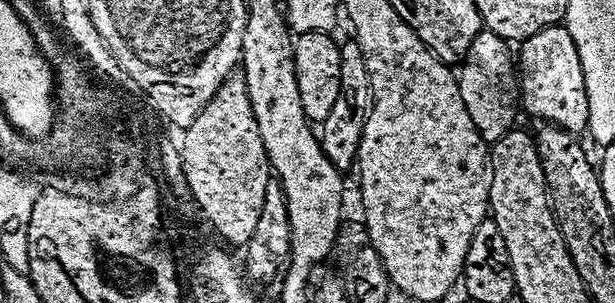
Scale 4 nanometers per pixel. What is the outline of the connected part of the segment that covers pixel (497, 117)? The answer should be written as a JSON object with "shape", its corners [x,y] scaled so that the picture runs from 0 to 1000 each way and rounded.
{"shape":[[[784,96],[769,125],[745,224],[745,300],[754,337],[756,363],[777,429],[785,465],[802,475],[807,459],[824,439],[834,413],[836,376],[826,350],[833,310],[826,297],[808,297],[818,257],[834,248],[833,178],[828,178],[824,135],[807,119],[793,96]]]}

